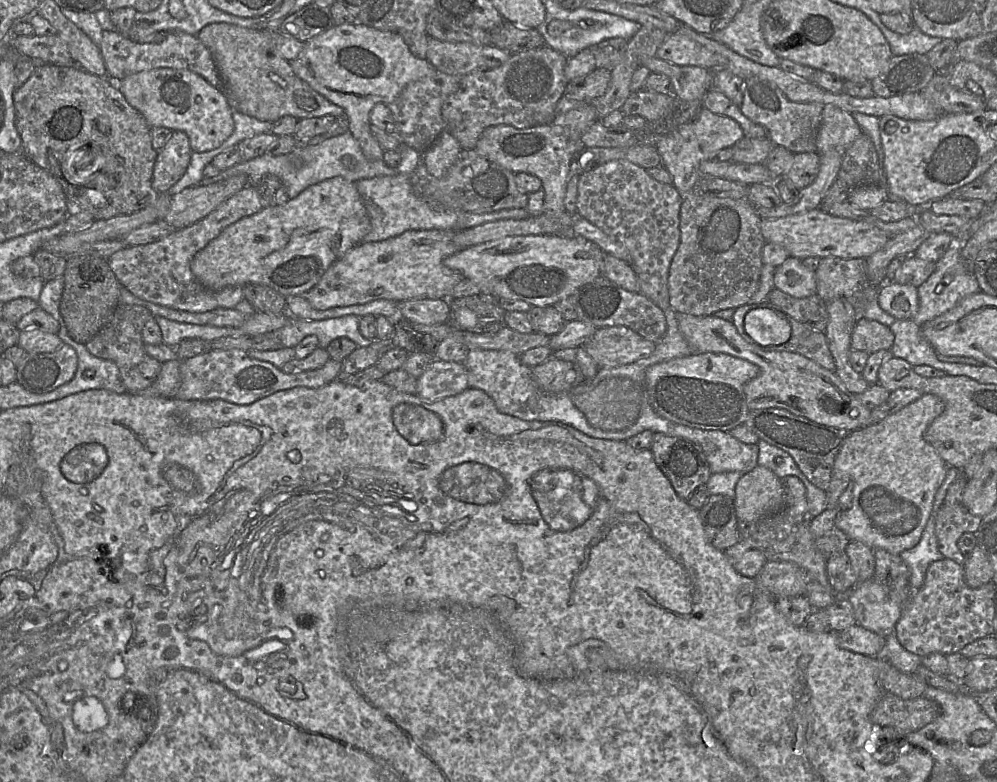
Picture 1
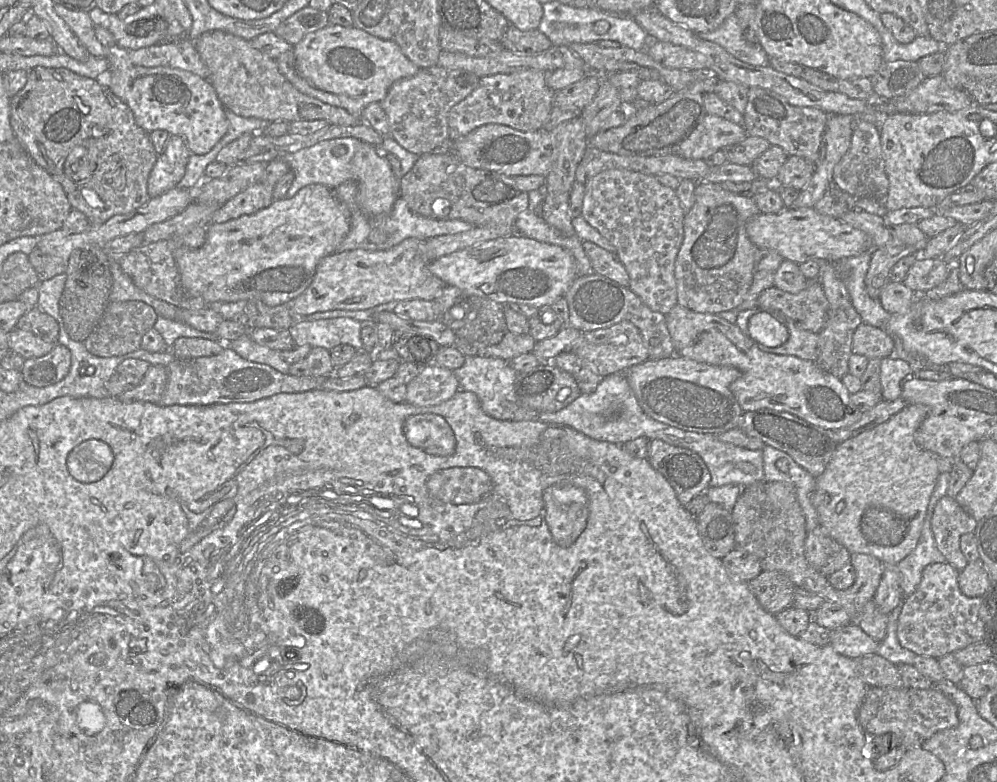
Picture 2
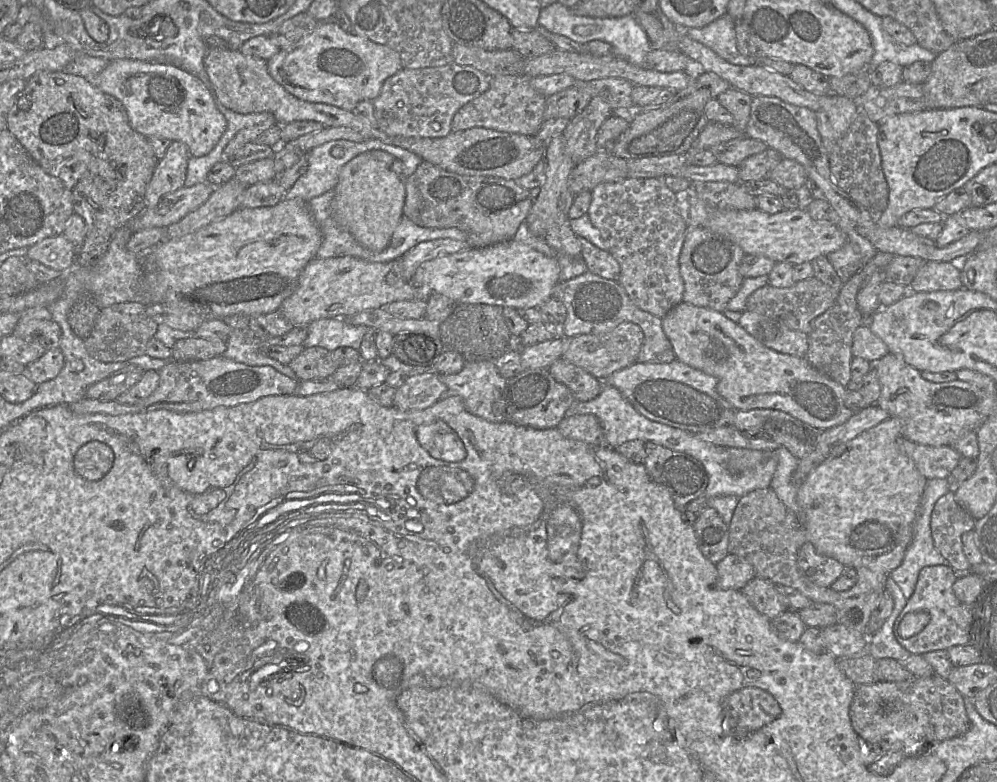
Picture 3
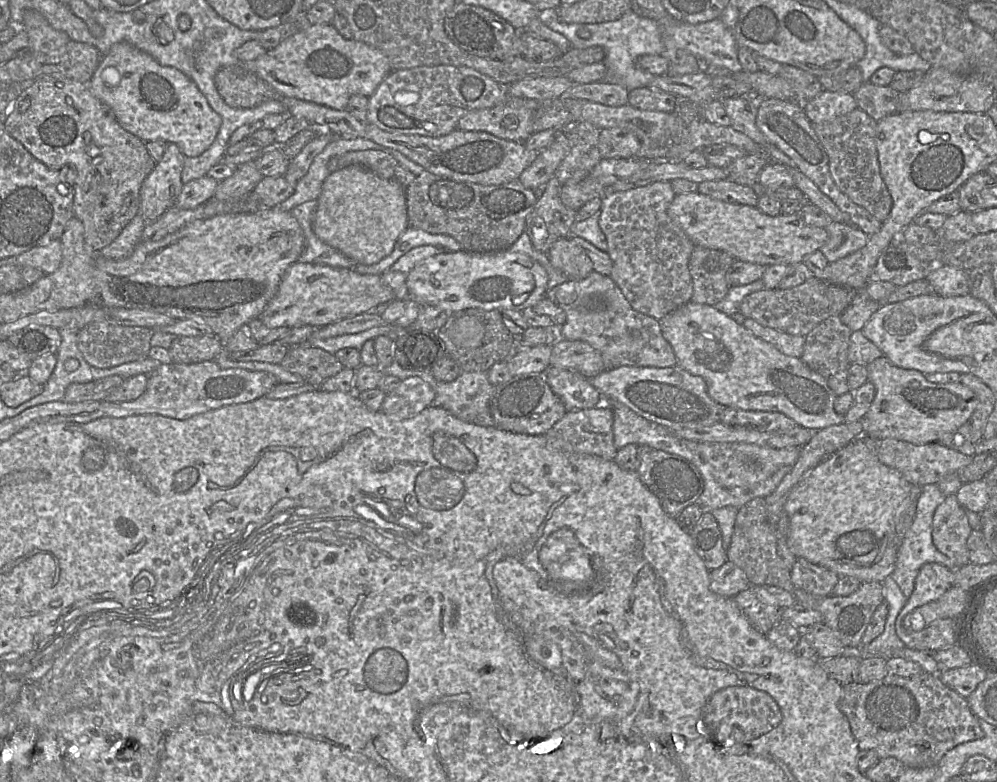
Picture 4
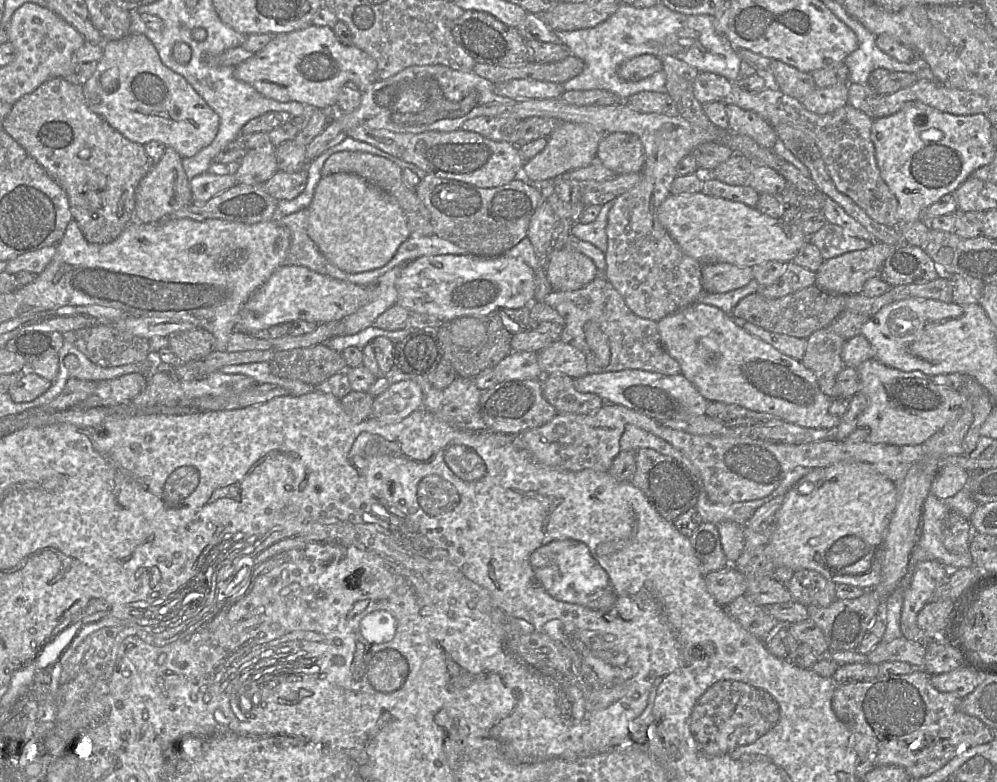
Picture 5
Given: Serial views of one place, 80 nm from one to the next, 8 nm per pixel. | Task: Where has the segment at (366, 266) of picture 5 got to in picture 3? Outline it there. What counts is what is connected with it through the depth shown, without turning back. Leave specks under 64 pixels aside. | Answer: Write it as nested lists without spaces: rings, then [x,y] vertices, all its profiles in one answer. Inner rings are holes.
[[[360,153],[341,168],[334,193],[331,209],[335,222],[369,250],[387,248],[403,216],[406,196],[404,182],[392,169],[369,153]]]

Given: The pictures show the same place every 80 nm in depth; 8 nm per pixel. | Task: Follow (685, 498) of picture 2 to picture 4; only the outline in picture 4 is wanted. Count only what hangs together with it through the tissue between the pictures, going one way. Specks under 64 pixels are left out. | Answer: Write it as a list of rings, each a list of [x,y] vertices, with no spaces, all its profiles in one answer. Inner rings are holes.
[[[639,446],[636,472],[641,482],[659,499],[664,512],[673,518],[677,518],[687,506],[697,503],[704,489],[703,477],[691,461],[650,446]]]

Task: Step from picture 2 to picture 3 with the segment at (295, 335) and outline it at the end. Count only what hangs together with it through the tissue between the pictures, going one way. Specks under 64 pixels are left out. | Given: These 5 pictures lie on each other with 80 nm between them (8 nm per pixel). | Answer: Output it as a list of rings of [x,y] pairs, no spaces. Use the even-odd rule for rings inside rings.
[[[326,318],[316,320],[306,326],[307,338],[304,348],[323,347],[334,351],[340,347],[352,347],[360,352],[364,335],[373,330],[367,326],[353,325],[346,318]]]

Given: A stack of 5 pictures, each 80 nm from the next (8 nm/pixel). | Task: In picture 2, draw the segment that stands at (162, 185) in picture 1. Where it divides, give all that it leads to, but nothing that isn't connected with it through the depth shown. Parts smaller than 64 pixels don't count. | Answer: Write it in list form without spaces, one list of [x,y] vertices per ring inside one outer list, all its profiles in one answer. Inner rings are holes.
[[[170,136],[163,151],[158,154],[149,175],[150,198],[160,196],[178,185],[186,172],[191,154],[186,140],[182,136]]]

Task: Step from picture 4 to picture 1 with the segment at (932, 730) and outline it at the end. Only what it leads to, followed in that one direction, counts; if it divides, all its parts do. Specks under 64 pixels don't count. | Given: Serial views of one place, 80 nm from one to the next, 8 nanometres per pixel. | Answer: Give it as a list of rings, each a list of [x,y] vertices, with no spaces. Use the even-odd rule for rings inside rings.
[[[884,693],[870,719],[873,724],[894,727],[906,736],[933,722],[940,714],[941,707],[934,700],[921,696],[905,700],[892,693]]]

